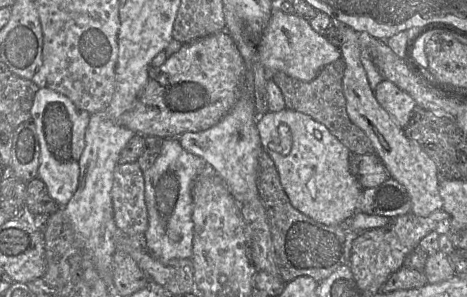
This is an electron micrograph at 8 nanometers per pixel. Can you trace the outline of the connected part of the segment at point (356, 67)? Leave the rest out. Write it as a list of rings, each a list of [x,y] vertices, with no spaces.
[[[340,24],[338,29],[342,39],[341,58],[345,62],[343,92],[350,120],[364,131],[373,146],[374,154],[383,162],[390,178],[397,180],[406,188],[412,202],[412,214],[427,217],[437,210],[443,210],[443,199],[440,194],[441,181],[435,162],[417,142],[405,135],[403,128],[376,100],[361,63],[360,34],[345,24]]]

